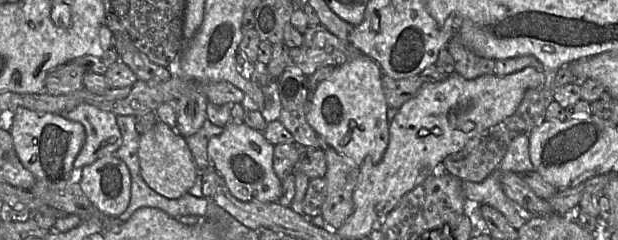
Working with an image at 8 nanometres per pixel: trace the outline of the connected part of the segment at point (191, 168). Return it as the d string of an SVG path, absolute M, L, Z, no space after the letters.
M157 121L147 132L140 134L138 158L140 173L145 183L168 199L177 199L186 194L198 175L198 168L185 138L161 121Z

